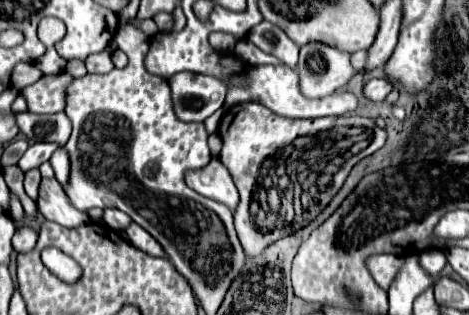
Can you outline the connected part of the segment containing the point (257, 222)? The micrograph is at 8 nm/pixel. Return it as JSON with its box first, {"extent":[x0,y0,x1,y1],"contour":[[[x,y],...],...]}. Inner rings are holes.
{"extent":[219,101,387,257],"contour":[[[257,101],[235,105],[221,121],[219,135],[223,139],[219,159],[229,169],[241,195],[233,217],[239,241],[249,257],[257,257],[271,243],[309,225],[341,189],[351,167],[383,147],[387,137],[373,119],[357,115],[287,119]],[[303,137],[311,137],[311,143],[301,143]],[[269,159],[275,159],[275,181],[263,179],[263,167]],[[281,187],[285,187],[285,199],[279,199]]]}

